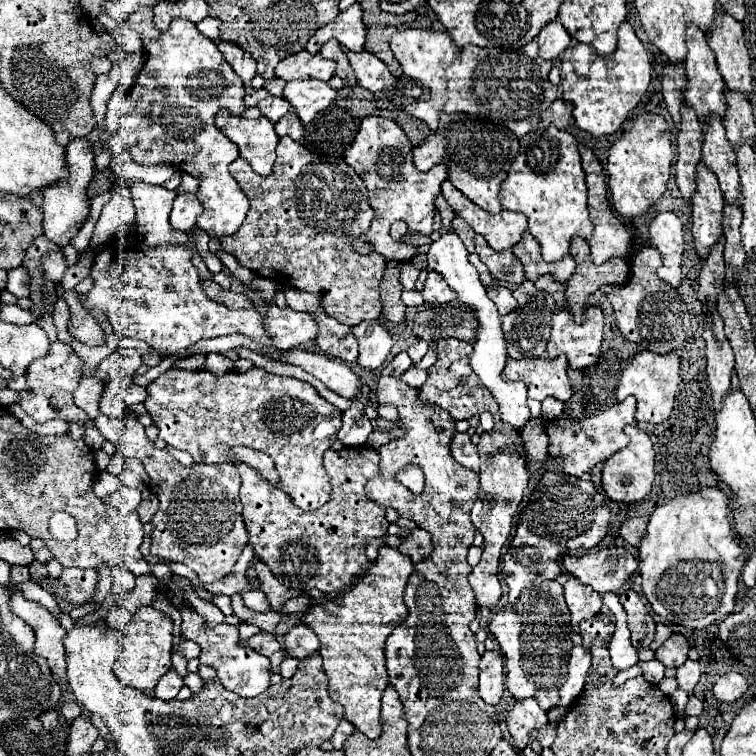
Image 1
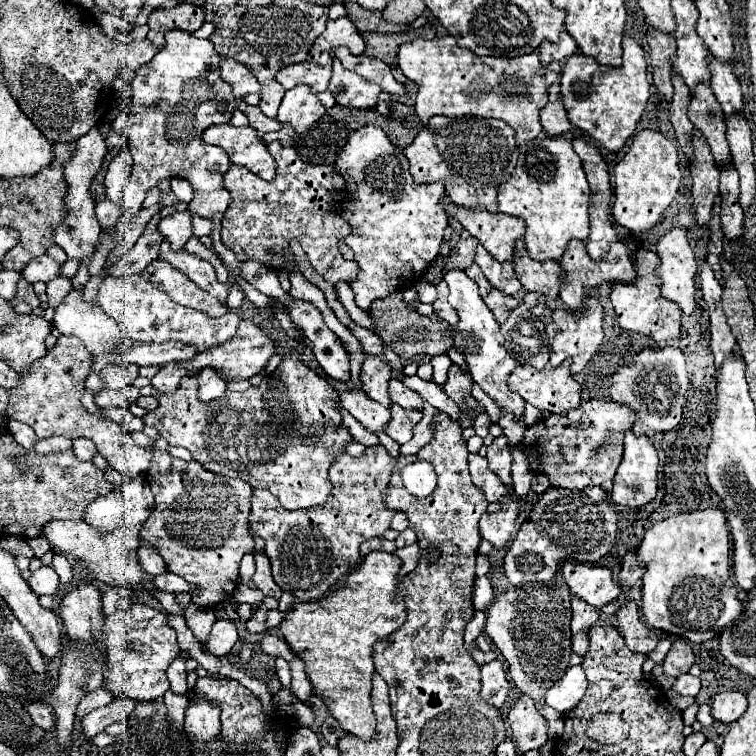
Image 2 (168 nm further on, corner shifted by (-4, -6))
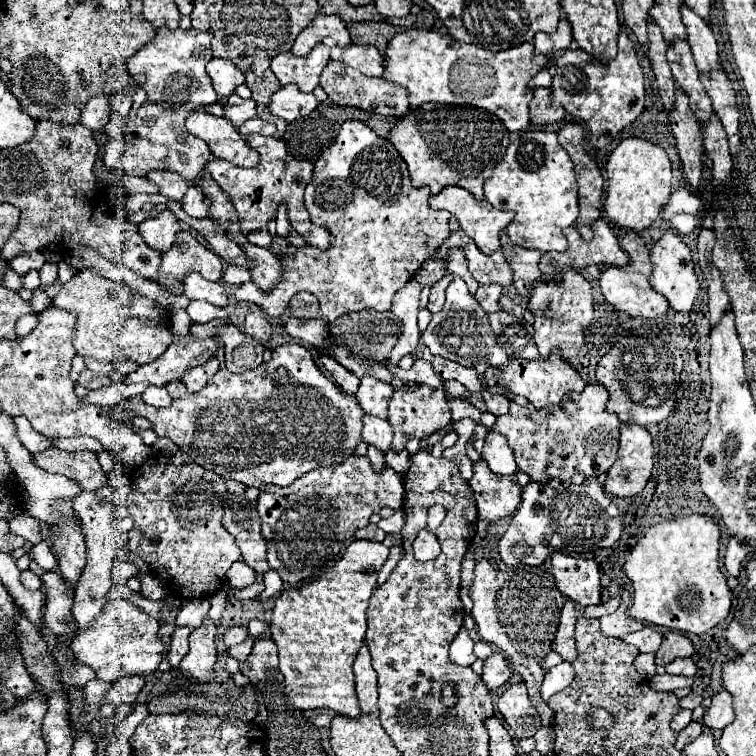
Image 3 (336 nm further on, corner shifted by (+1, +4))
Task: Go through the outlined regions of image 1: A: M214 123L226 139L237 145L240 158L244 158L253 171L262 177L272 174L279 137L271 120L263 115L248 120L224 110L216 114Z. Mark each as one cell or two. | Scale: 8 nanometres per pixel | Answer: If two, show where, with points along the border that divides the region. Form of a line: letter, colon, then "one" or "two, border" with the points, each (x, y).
A: one

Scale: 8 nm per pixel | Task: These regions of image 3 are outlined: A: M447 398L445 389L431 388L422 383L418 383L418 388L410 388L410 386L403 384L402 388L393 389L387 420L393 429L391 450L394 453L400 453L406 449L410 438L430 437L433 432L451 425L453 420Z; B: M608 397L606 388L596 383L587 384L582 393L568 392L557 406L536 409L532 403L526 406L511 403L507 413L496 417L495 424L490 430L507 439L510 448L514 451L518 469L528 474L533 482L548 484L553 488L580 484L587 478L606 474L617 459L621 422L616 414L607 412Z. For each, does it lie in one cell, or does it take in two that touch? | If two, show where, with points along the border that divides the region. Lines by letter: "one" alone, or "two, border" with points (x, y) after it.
A: one
B: one

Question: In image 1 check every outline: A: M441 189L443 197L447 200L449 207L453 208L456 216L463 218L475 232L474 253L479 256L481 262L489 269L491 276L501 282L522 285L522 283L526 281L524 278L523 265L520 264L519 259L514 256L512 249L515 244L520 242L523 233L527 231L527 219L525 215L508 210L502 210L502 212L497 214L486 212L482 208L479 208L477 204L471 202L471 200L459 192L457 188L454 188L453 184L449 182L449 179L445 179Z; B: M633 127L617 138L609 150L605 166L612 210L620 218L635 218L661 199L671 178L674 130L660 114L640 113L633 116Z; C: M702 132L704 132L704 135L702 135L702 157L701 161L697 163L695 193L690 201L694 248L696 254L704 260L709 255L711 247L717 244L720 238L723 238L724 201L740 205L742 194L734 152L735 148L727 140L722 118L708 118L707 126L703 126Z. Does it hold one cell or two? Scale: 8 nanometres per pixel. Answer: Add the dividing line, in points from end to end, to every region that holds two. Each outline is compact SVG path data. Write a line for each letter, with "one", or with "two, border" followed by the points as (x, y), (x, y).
A: two, border (475, 234), (478, 233), (497, 251), (507, 248), (511, 249)
B: one
C: two, border (701, 160), (716, 176), (724, 200)

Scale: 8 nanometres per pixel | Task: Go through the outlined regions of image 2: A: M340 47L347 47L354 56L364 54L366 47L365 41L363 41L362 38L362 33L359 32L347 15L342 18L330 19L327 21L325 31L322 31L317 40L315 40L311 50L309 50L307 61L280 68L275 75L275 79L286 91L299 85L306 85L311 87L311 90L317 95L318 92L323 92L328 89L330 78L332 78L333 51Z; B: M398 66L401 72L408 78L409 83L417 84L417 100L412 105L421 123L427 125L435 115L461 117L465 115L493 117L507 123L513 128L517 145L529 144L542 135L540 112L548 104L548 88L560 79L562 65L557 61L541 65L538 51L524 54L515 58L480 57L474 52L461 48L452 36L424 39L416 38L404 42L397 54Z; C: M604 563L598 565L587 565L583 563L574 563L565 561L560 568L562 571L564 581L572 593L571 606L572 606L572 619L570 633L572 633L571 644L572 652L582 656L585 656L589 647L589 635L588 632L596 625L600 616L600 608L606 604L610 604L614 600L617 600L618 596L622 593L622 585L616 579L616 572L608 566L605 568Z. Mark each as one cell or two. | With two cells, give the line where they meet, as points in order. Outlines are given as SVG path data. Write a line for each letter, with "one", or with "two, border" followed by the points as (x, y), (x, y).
A: two, border (332, 52), (325, 50), (317, 60), (307, 60)
B: one
C: two, border (572, 595), (578, 595), (599, 610)

